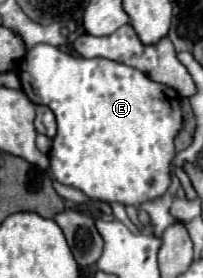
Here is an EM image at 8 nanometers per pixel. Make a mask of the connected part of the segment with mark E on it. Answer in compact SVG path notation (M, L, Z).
M44 43L34 45L32 49L26 51L24 59L18 65L18 77L20 77L20 83L22 83L22 91L28 95L28 99L32 103L40 103L40 105L50 107L52 113L56 115L58 133L56 133L56 137L52 141L50 163L52 163L52 175L56 177L58 183L68 185L68 187L74 187L74 189L80 189L82 193L86 193L92 199L100 199L100 201L106 201L106 203L118 201L122 205L140 205L142 201L150 201L150 199L160 197L168 189L168 185L170 185L170 163L172 163L172 159L176 155L174 137L176 137L176 133L182 127L182 113L180 113L178 93L172 87L162 85L162 83L156 83L156 81L150 81L142 71L138 71L134 67L128 67L124 63L116 63L116 61L110 61L110 59L104 59L104 57L86 59L86 57L78 57L78 55L60 51L58 47L44 45Z

